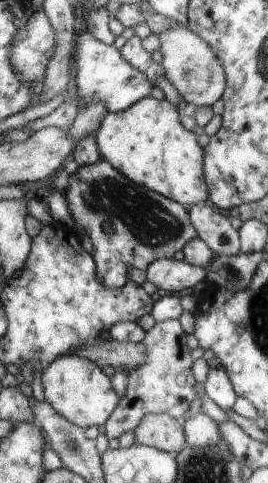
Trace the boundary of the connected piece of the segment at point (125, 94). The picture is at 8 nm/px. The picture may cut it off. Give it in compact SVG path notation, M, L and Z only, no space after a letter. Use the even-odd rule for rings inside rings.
M80 30L78 33L72 62L74 93L82 105L90 104L92 100L94 102L102 100L106 102L108 112L122 112L132 104L136 104L138 100L150 97L150 92L155 87L140 69L123 57L120 49L114 44L104 44L86 30Z

